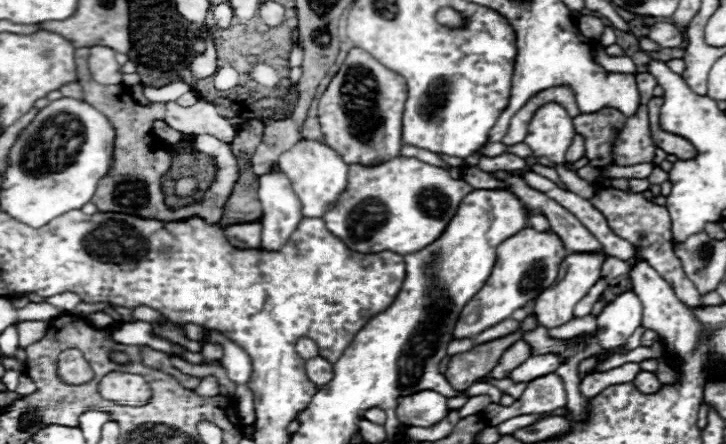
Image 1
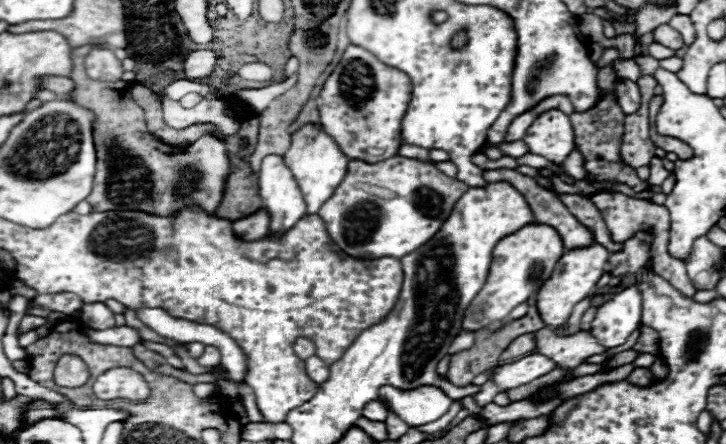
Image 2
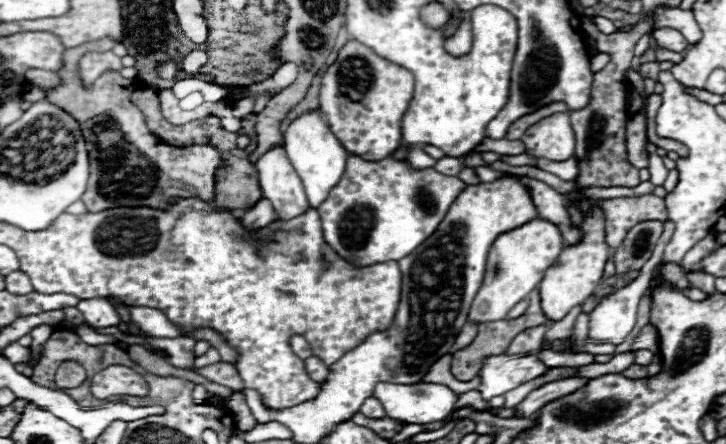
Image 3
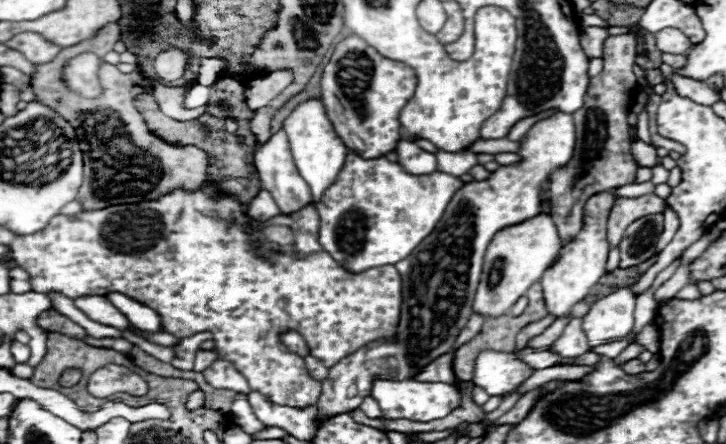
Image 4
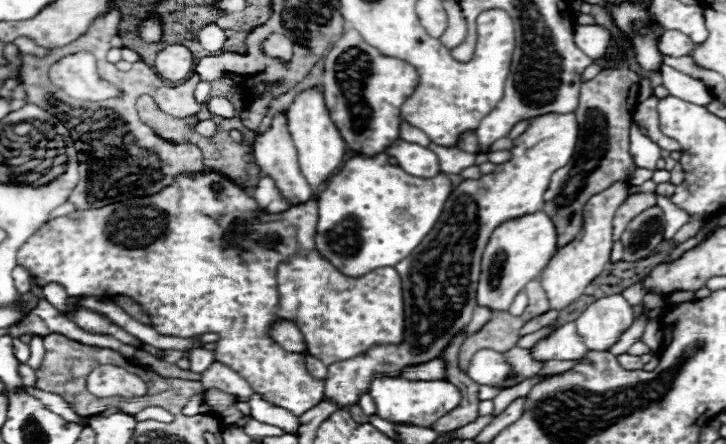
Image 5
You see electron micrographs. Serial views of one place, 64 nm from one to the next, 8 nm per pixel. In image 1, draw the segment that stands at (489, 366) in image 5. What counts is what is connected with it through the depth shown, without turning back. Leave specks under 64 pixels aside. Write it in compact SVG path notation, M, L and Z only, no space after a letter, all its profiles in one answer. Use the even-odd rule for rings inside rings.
M542 354L542 356L530 356L524 364L520 364L520 368L512 370L510 378L514 382L528 382L534 380L538 376L544 376L548 372L558 370L558 366L562 364L562 358L558 354ZM472 396L472 398L460 408L460 416L466 418L466 416L470 416L470 414L476 414L476 412L484 410L490 402L492 402L492 400L490 400L488 396Z

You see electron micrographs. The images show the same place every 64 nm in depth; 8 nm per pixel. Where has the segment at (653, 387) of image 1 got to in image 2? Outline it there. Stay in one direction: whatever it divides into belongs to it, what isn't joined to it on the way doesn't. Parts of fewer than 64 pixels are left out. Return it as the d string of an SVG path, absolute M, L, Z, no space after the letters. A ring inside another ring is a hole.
M636 368L636 370L628 376L628 380L630 380L632 384L640 384L640 386L648 386L648 384L654 384L654 382L656 382L656 378L652 376L652 372L650 372L648 368Z

